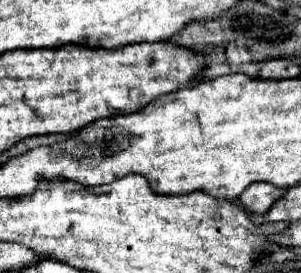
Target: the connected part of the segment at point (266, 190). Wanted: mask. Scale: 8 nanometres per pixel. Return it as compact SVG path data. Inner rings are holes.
M256 182L256 184L252 184L252 186L240 196L240 202L246 206L248 212L260 212L260 214L264 214L266 210L270 210L270 206L272 206L278 198L280 198L280 196L272 195L272 184Z

